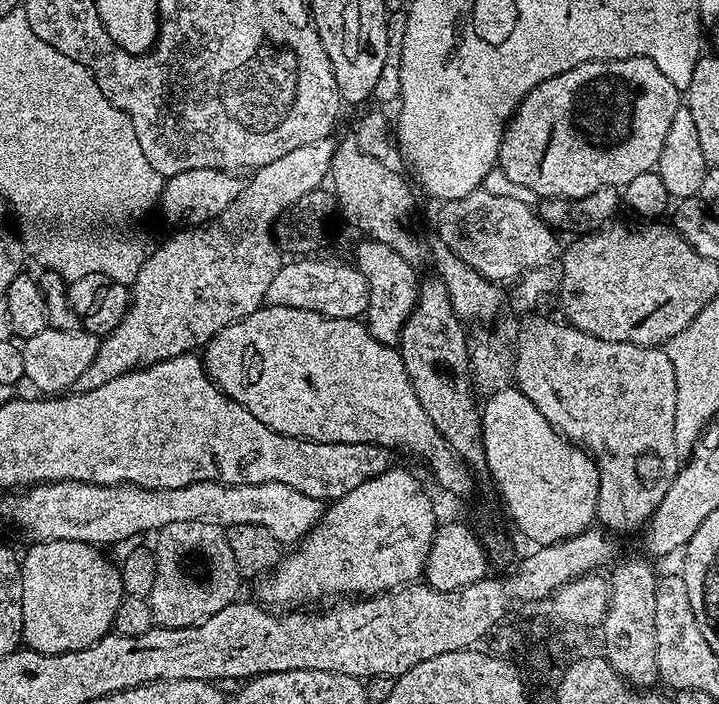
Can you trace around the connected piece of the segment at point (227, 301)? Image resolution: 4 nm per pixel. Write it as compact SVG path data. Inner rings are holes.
M327 136L322 138L322 142L311 144L310 146L298 146L298 150L290 150L290 154L282 154L282 158L274 158L274 162L266 162L266 166L255 169L251 173L252 181L249 179L245 183L242 194L238 194L238 198L234 198L234 202L230 202L230 206L226 206L226 210L222 210L222 214L218 214L218 218L209 220L199 226L181 227L179 230L173 231L176 233L161 248L156 249L155 247L149 253L147 259L144 260L142 270L138 270L135 280L130 285L131 300L125 316L114 326L112 332L101 339L98 346L98 354L94 356L94 362L90 362L90 370L86 370L86 374L82 374L82 378L78 378L75 391L85 392L86 390L94 390L98 386L106 386L106 382L114 382L114 378L118 378L122 374L135 372L141 366L156 364L160 360L169 360L170 358L178 358L179 356L195 353L197 350L203 349L205 344L210 343L226 326L230 326L234 322L238 322L242 318L246 318L260 308L265 307L266 289L270 286L270 281L274 278L274 274L278 274L282 263L282 249L276 243L274 235L276 220L290 206L294 206L294 202L298 202L298 198L302 198L302 194L310 194L310 190L321 187L329 179L335 149L336 140L332 136Z

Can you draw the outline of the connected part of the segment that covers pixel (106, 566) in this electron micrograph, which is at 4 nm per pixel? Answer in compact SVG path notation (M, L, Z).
M42 540L29 543L27 546L29 547L28 553L23 553L20 561L20 573L22 574L22 626L24 627L23 643L27 647L33 648L35 652L41 652L42 654L62 654L63 652L73 652L74 650L88 648L94 642L101 640L103 636L109 635L116 623L116 611L120 601L125 597L119 567L115 563L111 564L100 553L103 551L97 545L87 544L78 540Z

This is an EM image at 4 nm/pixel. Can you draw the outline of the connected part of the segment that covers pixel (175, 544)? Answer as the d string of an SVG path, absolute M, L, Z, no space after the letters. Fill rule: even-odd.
M201 520L170 522L155 533L154 539L158 574L154 574L154 590L146 599L159 627L201 624L237 599L242 573L234 562L234 554L230 554L228 534L221 525Z

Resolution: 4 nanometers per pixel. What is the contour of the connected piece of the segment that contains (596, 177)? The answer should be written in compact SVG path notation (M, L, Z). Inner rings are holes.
M635 56L625 60L587 60L554 78L546 78L546 82L534 86L534 90L526 94L526 98L517 106L516 113L504 128L498 167L505 171L510 181L516 182L519 186L526 186L538 198L584 202L595 197L603 188L623 189L624 184L632 181L636 175L653 171L658 162L658 154L662 154L662 142L666 142L666 130L670 130L670 122L674 122L674 114L678 114L681 107L681 89L676 88L674 82L670 82L670 78L666 78L666 74L662 74L662 70L658 70L658 66L650 62L650 58Z

